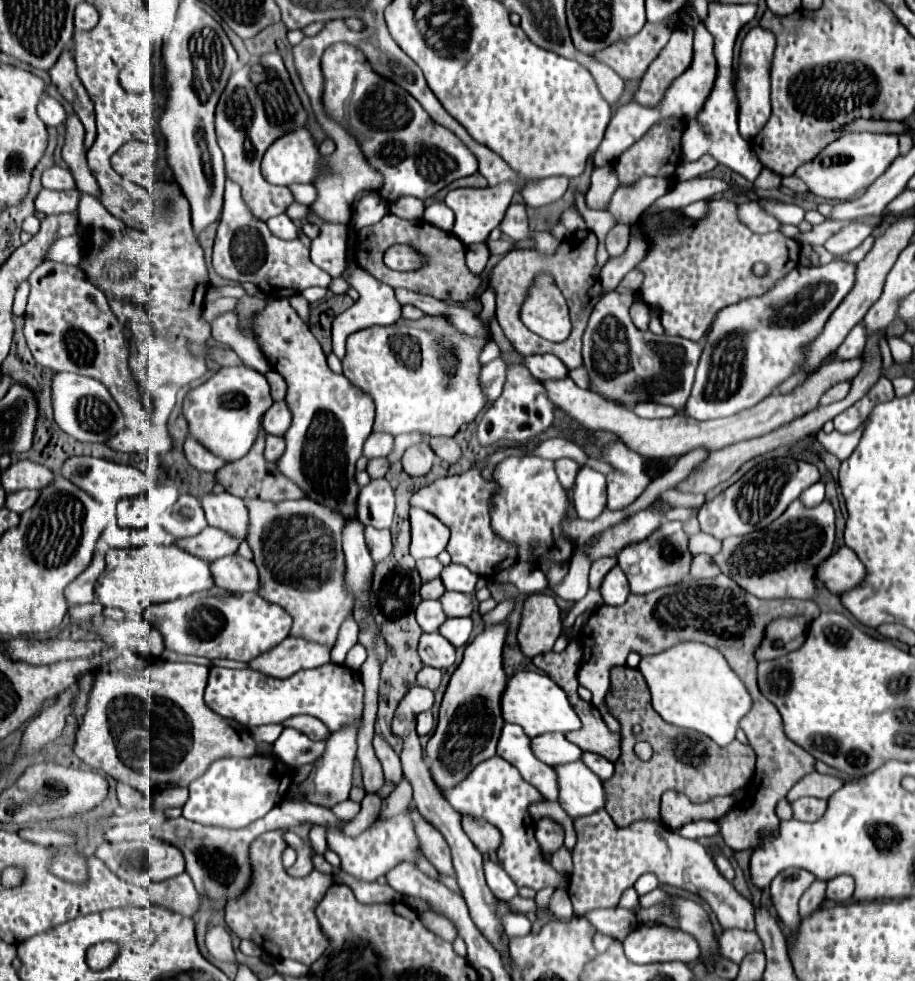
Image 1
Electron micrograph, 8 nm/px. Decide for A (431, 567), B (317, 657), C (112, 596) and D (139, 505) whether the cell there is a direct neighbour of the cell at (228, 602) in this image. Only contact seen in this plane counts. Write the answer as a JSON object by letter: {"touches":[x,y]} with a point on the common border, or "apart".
{"A":"apart","B":{"touches":[269,649]},"C":{"touches":[178,597]},"D":"apart"}

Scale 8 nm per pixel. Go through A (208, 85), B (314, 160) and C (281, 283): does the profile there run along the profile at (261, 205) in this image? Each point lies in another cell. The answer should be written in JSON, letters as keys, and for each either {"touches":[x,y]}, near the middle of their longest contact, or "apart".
{"A":{"touches":[215,130]},"B":{"touches":[265,152]},"C":{"touches":[245,201]}}

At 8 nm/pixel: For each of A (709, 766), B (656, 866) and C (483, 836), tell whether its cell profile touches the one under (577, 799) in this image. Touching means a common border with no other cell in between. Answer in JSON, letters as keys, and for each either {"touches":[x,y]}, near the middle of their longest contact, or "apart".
{"A":{"touches":[605,794]},"B":{"touches":[589,815]},"C":"apart"}

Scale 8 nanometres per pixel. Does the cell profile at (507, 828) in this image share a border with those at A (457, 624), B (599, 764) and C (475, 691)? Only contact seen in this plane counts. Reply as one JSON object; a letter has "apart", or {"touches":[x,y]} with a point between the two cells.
{"A":"apart","B":"apart","C":{"touches":[469,772]}}

